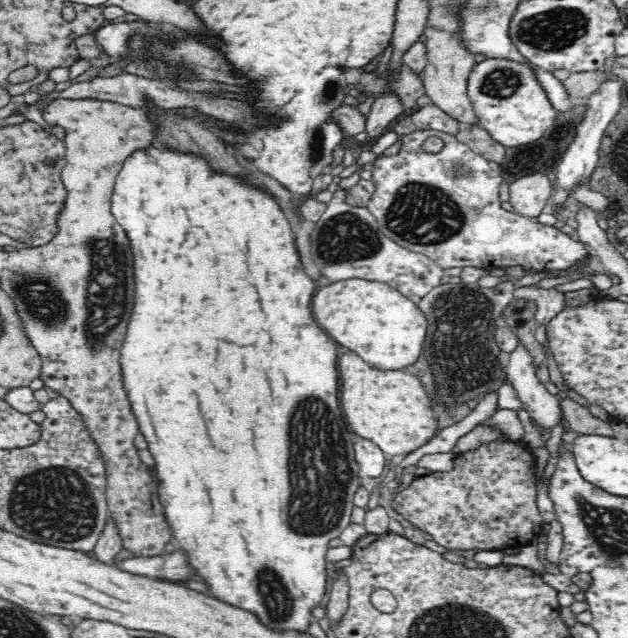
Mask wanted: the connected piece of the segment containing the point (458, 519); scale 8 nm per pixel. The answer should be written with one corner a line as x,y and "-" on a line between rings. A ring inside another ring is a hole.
509,439
489,441
466,453
457,454
453,462
454,466
452,466
450,471
437,471
431,474
417,476
406,489
395,494
391,502
391,507
395,509
396,513
403,515
404,519
410,521
417,529
429,533
438,545
442,545
442,547
446,547
450,551
468,551
468,549
488,551
490,549
502,549
502,547
518,547
521,549
524,545
536,541
542,534
543,517
536,503
537,482
534,482
534,453
532,453
532,448
528,444
523,441
515,442

